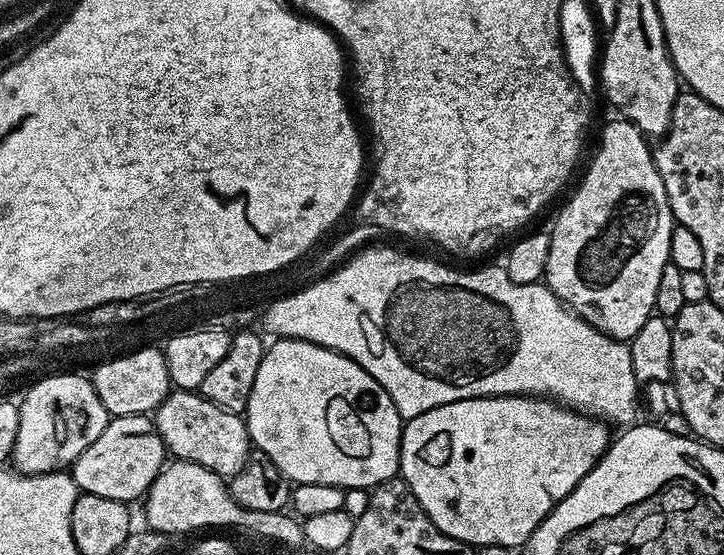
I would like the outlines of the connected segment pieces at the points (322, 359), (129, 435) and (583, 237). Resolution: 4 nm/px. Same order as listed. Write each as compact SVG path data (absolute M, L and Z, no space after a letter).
M276 338L271 341L264 350L264 357L258 366L258 378L254 378L254 390L250 390L250 402L246 413L246 423L248 426L248 439L259 451L266 453L270 462L282 470L284 477L293 485L305 484L306 482L322 482L330 486L338 486L345 490L349 488L372 489L377 484L386 482L395 477L400 471L400 434L402 431L402 421L390 394L386 394L383 388L374 377L358 362L354 362L341 352L335 352L329 348L323 348L317 344L311 344L305 340L286 340Z
M147 415L114 416L108 425L82 450L70 471L77 489L98 498L114 498L125 502L139 501L154 483L160 469L165 467L166 449L155 423Z
M615 118L604 128L600 136L600 149L584 176L584 181L576 188L576 193L564 204L564 209L556 216L556 225L550 228L550 258L546 258L546 270L544 280L548 289L556 295L567 307L571 308L576 315L581 316L584 321L597 328L600 332L612 337L613 340L628 342L632 336L638 334L647 319L654 315L656 307L656 295L658 294L658 281L662 279L662 270L670 263L668 256L672 252L672 228L674 221L670 202L666 198L666 186L662 186L662 178L658 178L658 170L652 161L652 148L644 133L640 132L631 122L623 118Z

